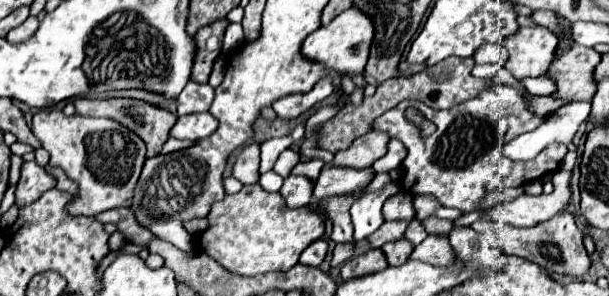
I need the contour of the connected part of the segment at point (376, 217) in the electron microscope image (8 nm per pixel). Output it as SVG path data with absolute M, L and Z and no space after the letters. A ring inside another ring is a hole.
M389 183L389 185L381 187L379 191L363 193L351 205L351 211L349 213L351 213L353 225L355 225L355 241L367 239L373 231L377 231L381 227L381 223L383 223L381 207L395 193L399 193L399 185L397 183Z

